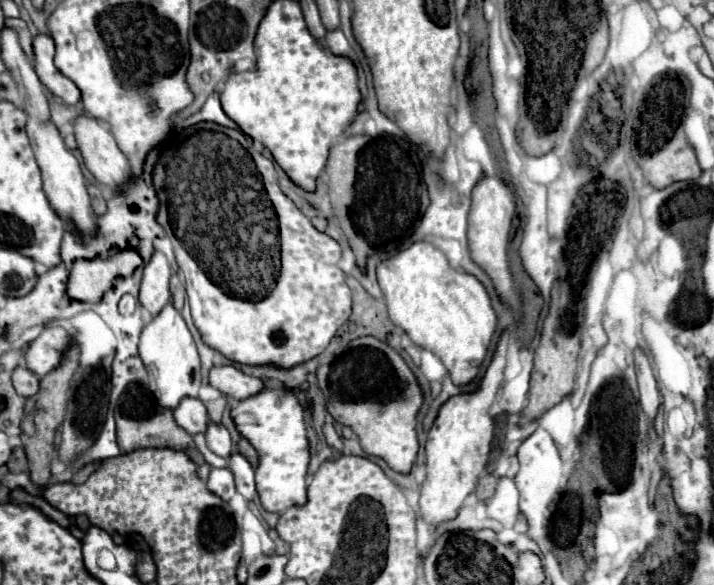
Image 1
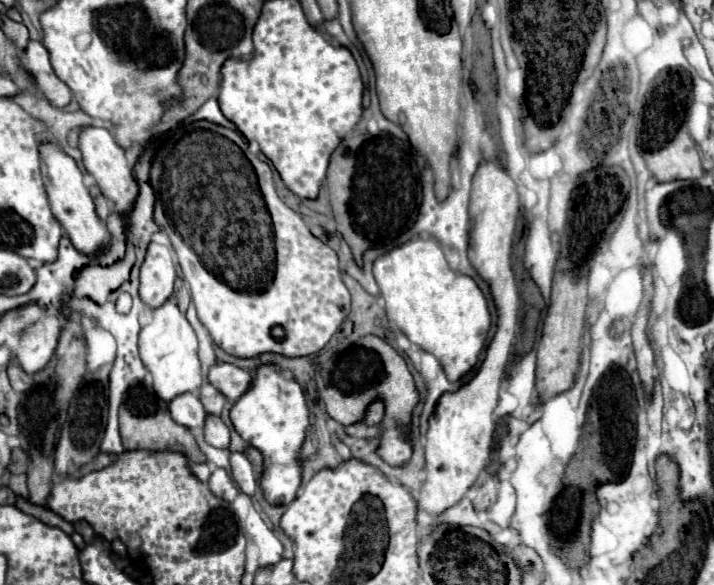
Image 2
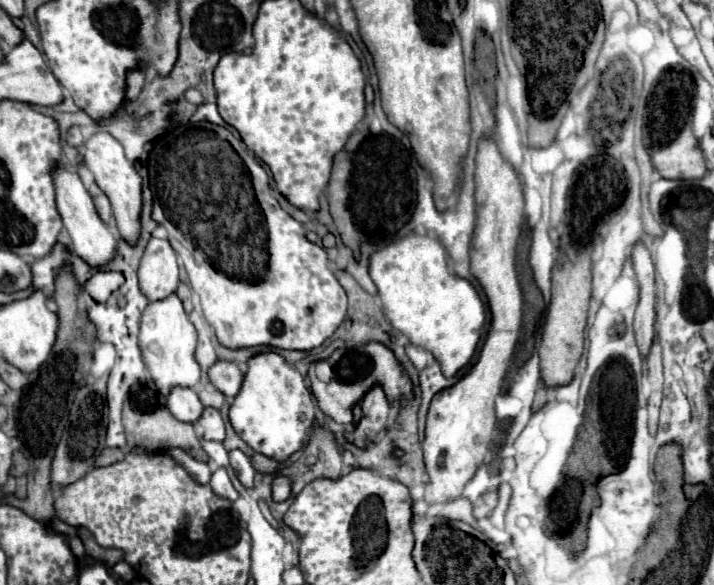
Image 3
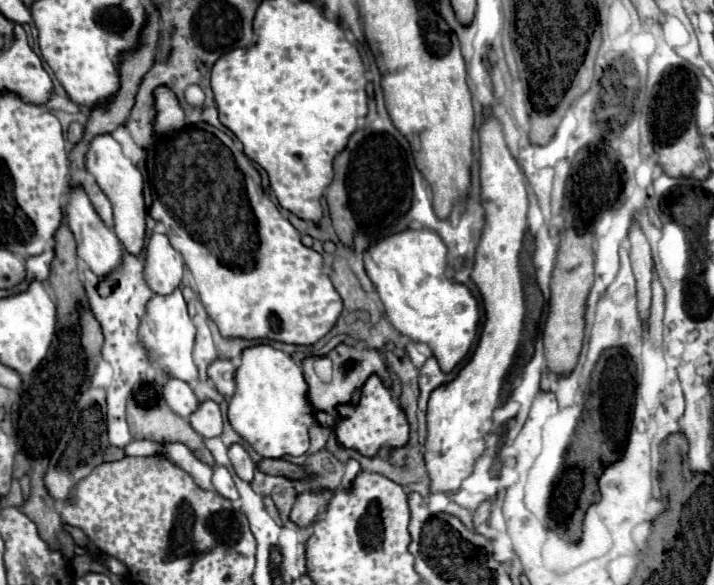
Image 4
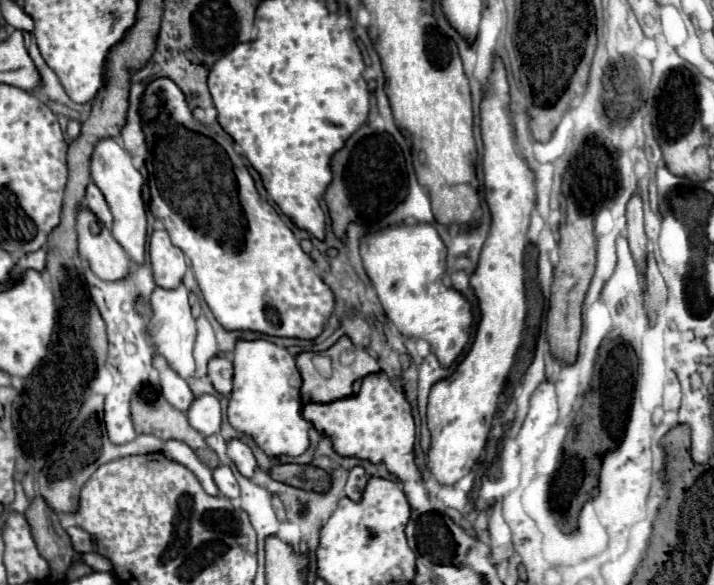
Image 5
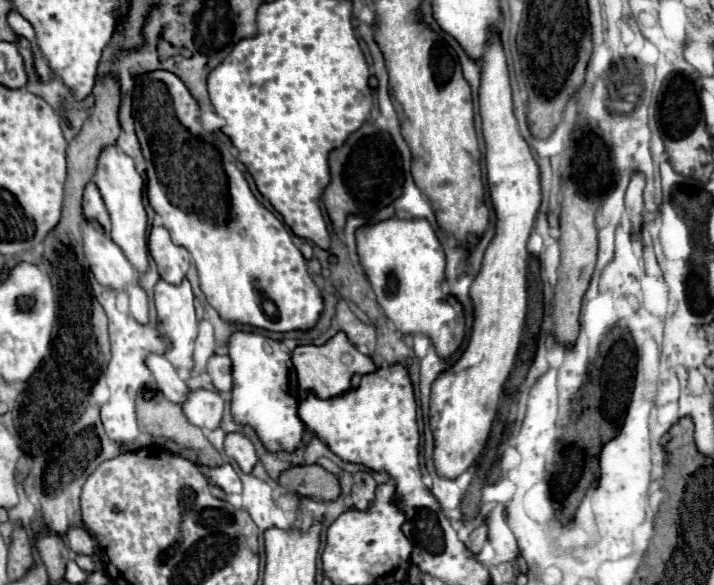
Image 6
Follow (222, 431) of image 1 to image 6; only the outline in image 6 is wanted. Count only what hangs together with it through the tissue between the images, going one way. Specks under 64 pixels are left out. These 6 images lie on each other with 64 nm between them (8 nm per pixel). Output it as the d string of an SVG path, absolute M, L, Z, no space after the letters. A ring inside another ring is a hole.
M192 390L188 400L182 404L182 410L194 426L202 430L216 430L224 412L224 396L208 390Z

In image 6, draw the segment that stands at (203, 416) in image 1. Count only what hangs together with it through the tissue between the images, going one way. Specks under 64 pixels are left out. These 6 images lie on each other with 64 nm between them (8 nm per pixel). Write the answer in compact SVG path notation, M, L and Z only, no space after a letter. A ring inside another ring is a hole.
M150 354L146 360L148 368L152 370L152 374L156 376L156 382L160 386L160 392L174 404L182 404L188 396L188 386L186 382L178 376L176 368L172 368L172 364L162 356L162 354Z

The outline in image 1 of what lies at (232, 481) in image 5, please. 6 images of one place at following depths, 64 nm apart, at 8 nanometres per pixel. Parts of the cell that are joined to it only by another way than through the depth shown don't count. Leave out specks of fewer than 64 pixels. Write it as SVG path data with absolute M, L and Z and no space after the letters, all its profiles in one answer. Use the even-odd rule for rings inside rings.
M212 468L208 478L208 490L216 496L220 496L224 502L228 502L236 490L234 490L234 478L230 468Z

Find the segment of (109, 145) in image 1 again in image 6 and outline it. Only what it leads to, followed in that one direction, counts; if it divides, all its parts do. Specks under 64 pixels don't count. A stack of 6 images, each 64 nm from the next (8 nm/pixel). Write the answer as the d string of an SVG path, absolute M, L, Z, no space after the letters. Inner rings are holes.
M106 146L102 148L98 156L98 166L96 166L96 186L100 188L100 194L104 198L104 204L110 212L112 218L112 240L122 248L130 264L138 272L146 272L148 268L148 238L146 238L146 210L142 202L142 176L136 172L134 162L128 154L118 152L116 146Z

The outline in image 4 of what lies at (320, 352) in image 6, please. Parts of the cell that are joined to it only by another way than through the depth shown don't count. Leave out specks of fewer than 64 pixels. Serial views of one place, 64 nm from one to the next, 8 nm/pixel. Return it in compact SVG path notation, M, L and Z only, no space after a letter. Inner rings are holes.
M340 344L340 346L336 346L336 348L330 352L330 360L332 360L332 364L334 364L334 378L332 378L332 382L322 382L322 380L312 372L310 360L304 360L304 376L306 376L308 386L310 386L308 394L310 394L312 406L314 406L316 410L322 410L322 412L334 416L336 420L340 418L336 408L338 408L340 404L348 404L350 398L352 398L352 392L354 392L356 388L362 388L372 374L378 374L380 380L382 380L388 388L392 388L392 376L390 376L388 364L386 364L386 360L384 360L384 356L382 356L380 350L374 350L374 348L360 348L360 350L356 350L356 348L352 348L352 346Z

